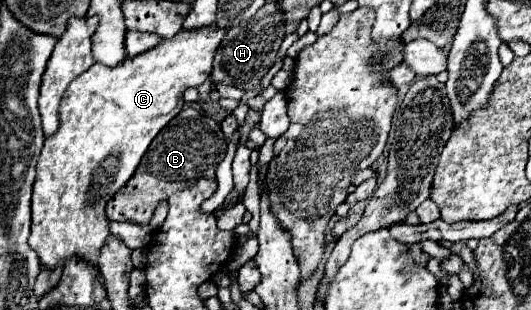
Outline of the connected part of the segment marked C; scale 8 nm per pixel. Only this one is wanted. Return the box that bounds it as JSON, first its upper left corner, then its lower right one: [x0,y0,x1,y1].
[29,25,227,267]

